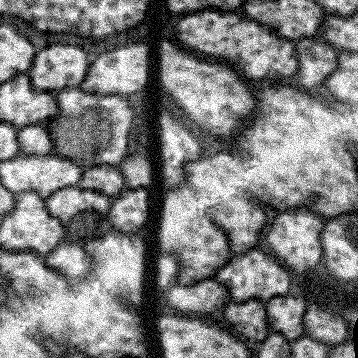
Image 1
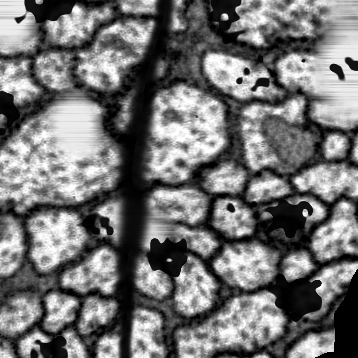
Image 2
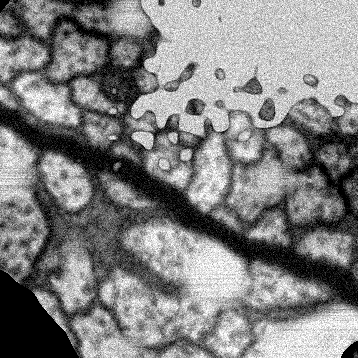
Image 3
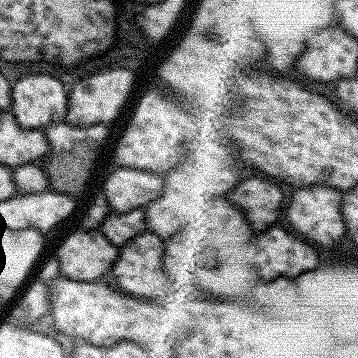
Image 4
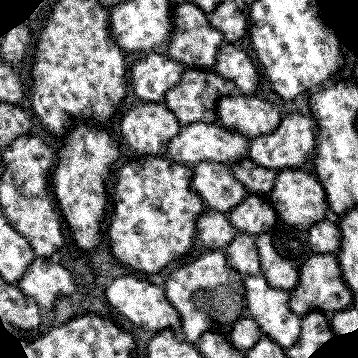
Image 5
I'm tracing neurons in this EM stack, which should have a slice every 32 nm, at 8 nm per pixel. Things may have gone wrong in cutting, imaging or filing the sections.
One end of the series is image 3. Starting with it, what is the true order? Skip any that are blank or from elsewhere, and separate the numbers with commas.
3, 5, 2, 4, 1

